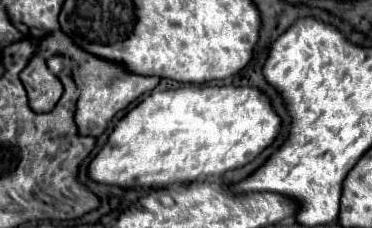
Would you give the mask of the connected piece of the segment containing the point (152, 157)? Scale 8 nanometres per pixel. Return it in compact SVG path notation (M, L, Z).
M183 86L183 88L177 88L177 90L153 92L143 102L139 102L125 118L121 118L117 122L115 130L109 136L109 142L103 146L103 150L89 164L89 176L97 182L103 182L103 184L117 184L117 186L129 186L129 188L133 188L133 186L153 186L153 184L157 184L157 186L175 186L175 184L183 184L183 182L189 182L189 180L195 180L195 178L223 174L231 168L239 168L239 166L249 164L251 160L255 160L265 148L269 148L277 140L281 128L283 128L281 116L273 110L271 100L259 88L247 88L247 86L239 86L239 88L235 88L235 86Z

